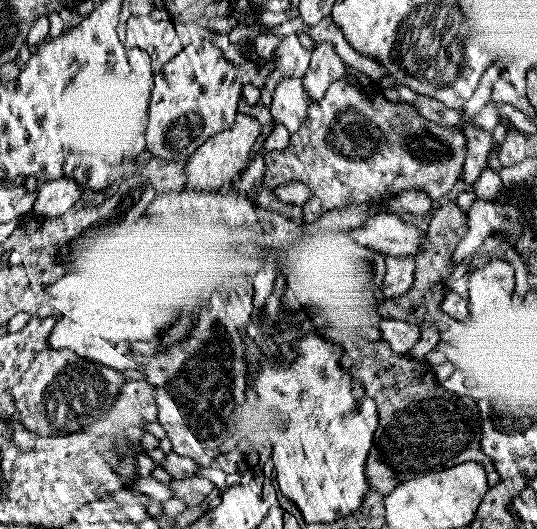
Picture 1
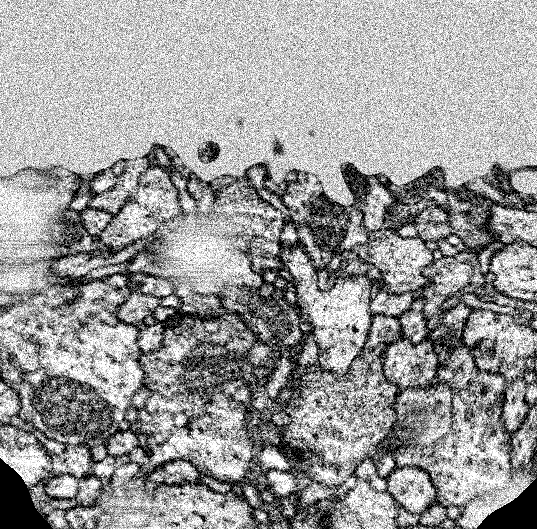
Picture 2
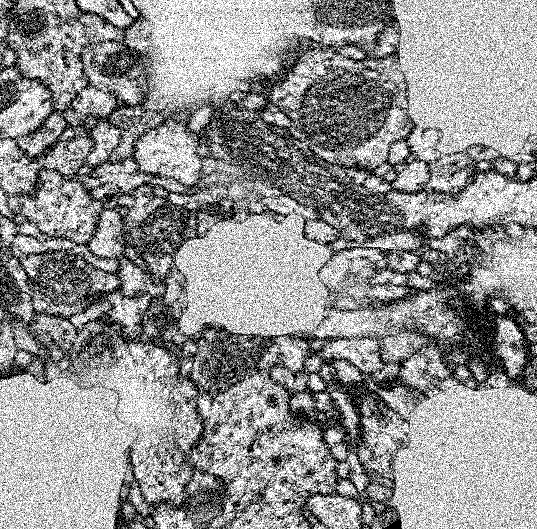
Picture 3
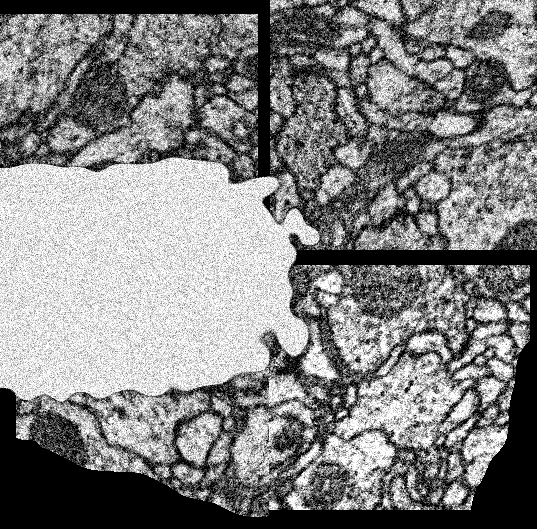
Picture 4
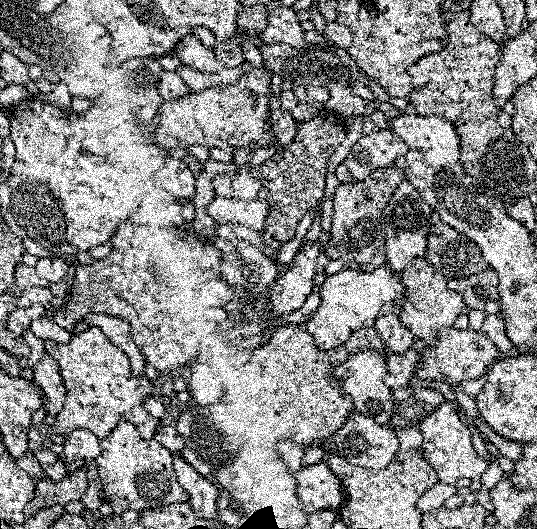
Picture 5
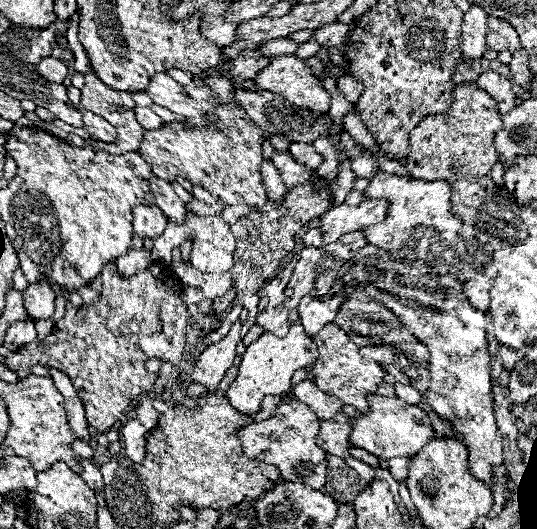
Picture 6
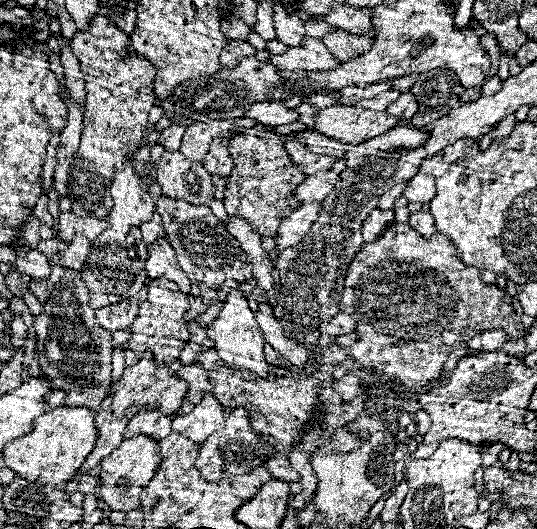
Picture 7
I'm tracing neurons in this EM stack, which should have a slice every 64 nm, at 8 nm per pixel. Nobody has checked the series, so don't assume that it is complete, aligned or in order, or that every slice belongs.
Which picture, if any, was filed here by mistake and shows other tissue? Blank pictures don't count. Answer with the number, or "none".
1

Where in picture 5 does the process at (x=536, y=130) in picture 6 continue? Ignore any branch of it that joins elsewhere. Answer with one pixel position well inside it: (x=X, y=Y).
(x=521, y=60)

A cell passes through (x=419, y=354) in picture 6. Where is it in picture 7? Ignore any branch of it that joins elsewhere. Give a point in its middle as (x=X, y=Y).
(x=115, y=317)

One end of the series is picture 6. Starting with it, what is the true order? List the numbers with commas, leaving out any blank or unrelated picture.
6, 5, 2, 4, 7, 3

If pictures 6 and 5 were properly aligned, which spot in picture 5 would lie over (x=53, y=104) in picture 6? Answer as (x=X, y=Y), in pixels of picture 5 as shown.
(x=64, y=63)

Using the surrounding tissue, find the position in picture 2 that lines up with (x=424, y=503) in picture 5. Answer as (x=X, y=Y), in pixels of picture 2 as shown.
(x=505, y=426)

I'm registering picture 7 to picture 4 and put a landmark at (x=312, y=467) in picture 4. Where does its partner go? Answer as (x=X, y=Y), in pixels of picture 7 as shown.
(x=408, y=495)

